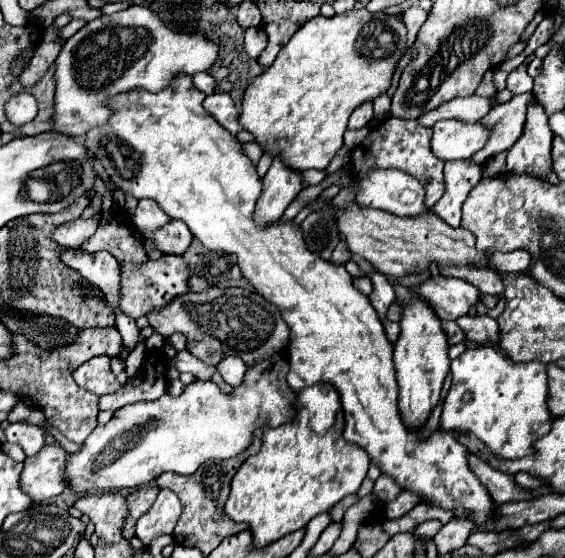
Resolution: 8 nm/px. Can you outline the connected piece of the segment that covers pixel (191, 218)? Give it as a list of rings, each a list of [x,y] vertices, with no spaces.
[[[176,74],[170,86],[162,92],[148,90],[130,90],[116,94],[106,100],[106,106],[112,110],[106,124],[88,130],[84,146],[96,158],[100,158],[112,182],[128,190],[136,198],[152,198],[158,206],[170,216],[186,222],[192,234],[208,248],[208,250],[224,250],[228,254],[236,254],[242,274],[256,286],[256,290],[266,296],[272,304],[276,304],[282,312],[284,322],[290,328],[290,344],[288,344],[288,364],[290,372],[286,376],[288,386],[294,392],[304,386],[314,386],[318,382],[330,382],[338,392],[346,416],[344,438],[362,446],[370,458],[380,466],[380,470],[392,476],[404,490],[412,490],[420,494],[422,500],[432,506],[440,506],[446,510],[454,510],[458,516],[470,516],[474,524],[482,524],[488,520],[490,512],[494,512],[494,504],[486,492],[486,488],[478,482],[478,478],[470,472],[466,456],[468,448],[458,442],[452,432],[434,432],[428,440],[420,440],[418,432],[406,430],[400,420],[396,398],[398,384],[396,372],[392,364],[392,346],[386,340],[382,322],[378,320],[376,310],[370,300],[354,288],[352,276],[344,266],[334,266],[306,248],[300,226],[294,222],[274,222],[272,226],[258,228],[252,220],[256,200],[260,196],[262,180],[256,174],[256,166],[242,152],[242,144],[230,136],[210,112],[202,108],[204,92],[196,90],[192,84],[192,76]]]

